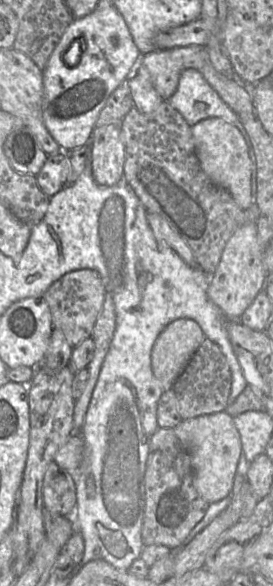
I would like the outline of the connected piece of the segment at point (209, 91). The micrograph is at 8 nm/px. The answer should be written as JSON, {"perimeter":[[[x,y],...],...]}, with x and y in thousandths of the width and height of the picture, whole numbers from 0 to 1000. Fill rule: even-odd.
{"perimeter":[[[714,116],[670,119],[645,155],[619,166],[619,176],[670,198],[700,217],[722,208],[802,200],[864,215],[890,232],[908,232],[886,206],[769,147],[740,125]],[[714,176],[751,176],[744,189],[714,186]]]}

